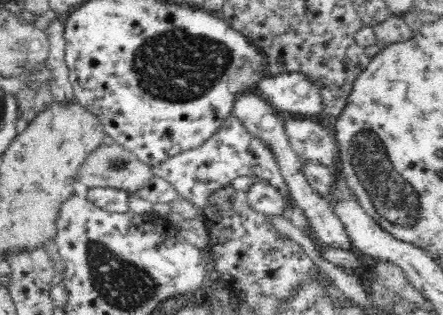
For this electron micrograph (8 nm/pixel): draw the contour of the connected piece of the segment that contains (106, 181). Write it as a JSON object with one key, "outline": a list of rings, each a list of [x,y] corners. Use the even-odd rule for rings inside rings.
{"outline":[[[113,141],[96,147],[80,166],[74,180],[88,190],[110,187],[132,193],[152,176],[149,164]]]}

